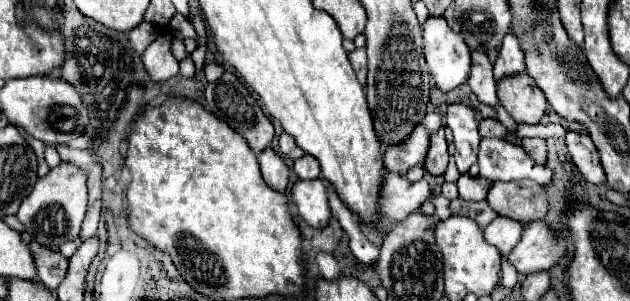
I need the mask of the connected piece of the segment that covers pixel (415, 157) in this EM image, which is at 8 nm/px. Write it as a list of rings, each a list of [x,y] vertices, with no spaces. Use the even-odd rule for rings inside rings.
[[[418,125],[406,143],[398,147],[390,147],[384,155],[384,167],[390,173],[406,177],[406,173],[416,167],[424,165],[424,155],[428,151],[428,133],[422,125]]]

